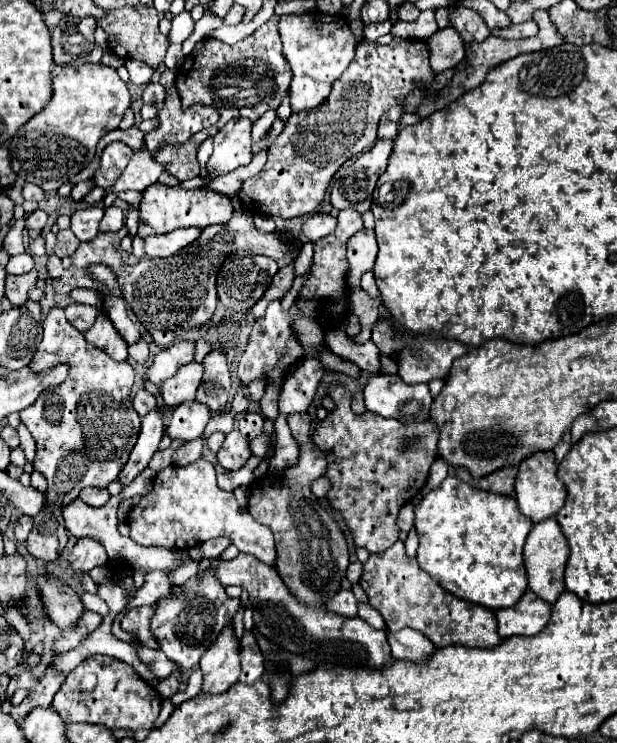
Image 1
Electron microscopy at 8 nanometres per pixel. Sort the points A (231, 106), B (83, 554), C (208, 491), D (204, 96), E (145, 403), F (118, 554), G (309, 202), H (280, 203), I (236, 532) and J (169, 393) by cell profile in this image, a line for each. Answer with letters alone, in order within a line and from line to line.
A D
B
C I
E
F
G H
J

